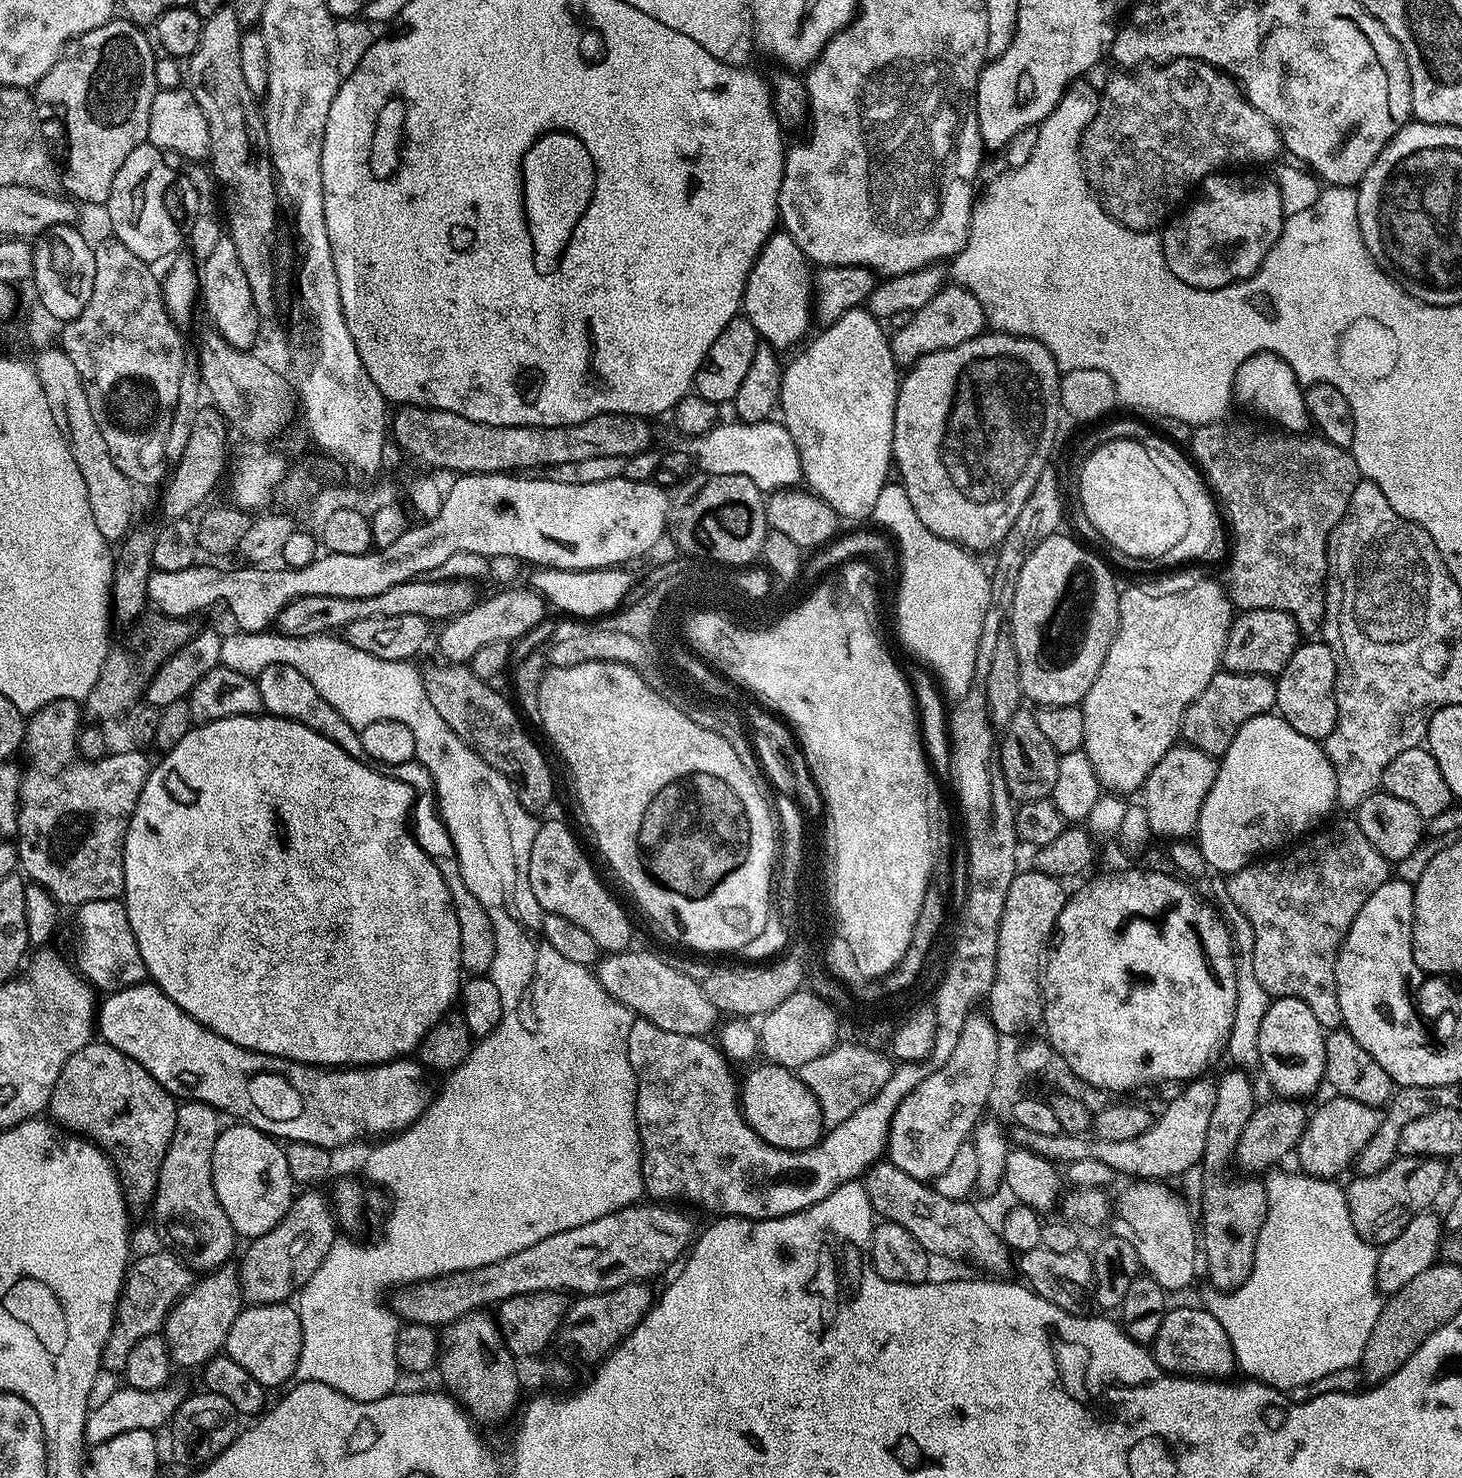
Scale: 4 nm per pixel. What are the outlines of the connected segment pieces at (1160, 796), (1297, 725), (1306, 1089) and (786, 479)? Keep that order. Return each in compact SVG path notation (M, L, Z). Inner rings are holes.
M1180 742L1161 758L1154 770L1150 770L1142 789L1142 805L1156 836L1169 836L1169 841L1175 842L1195 833L1206 794L1210 794L1210 786L1214 786L1217 767L1217 757Z
M1301 643L1300 647L1286 662L1284 669L1275 677L1275 711L1298 734L1317 742L1323 742L1336 725L1336 693L1338 691L1338 669L1330 646Z
M1277 996L1269 1003L1266 1018L1258 1030L1259 1067L1264 1068L1264 1076L1272 1083L1272 1088L1280 1098L1305 1098L1319 1084L1325 1083L1326 1029L1314 1018L1310 1006L1298 998Z
M774 421L752 424L722 422L707 433L693 437L686 446L692 466L703 474L748 476L763 492L783 491L799 485L803 472L797 447L788 428Z

